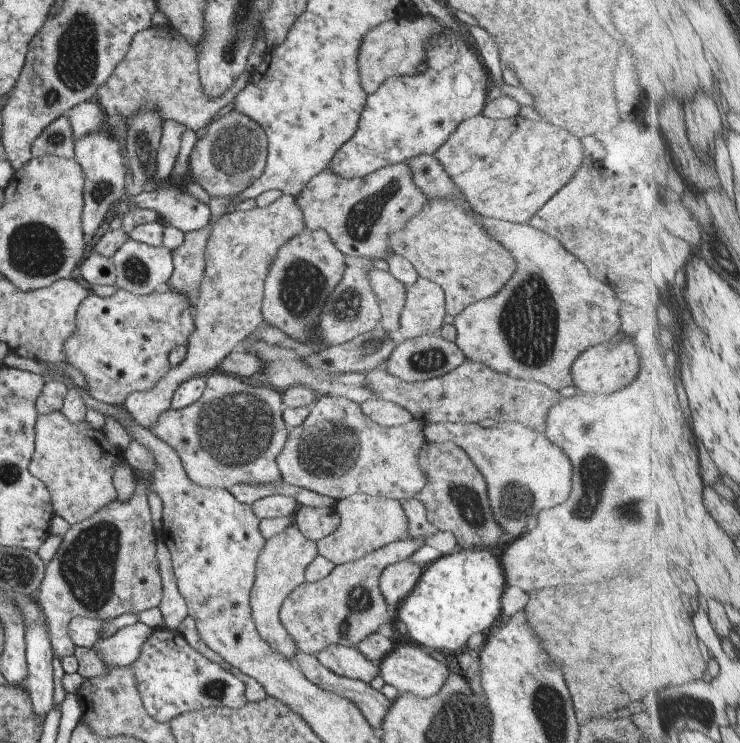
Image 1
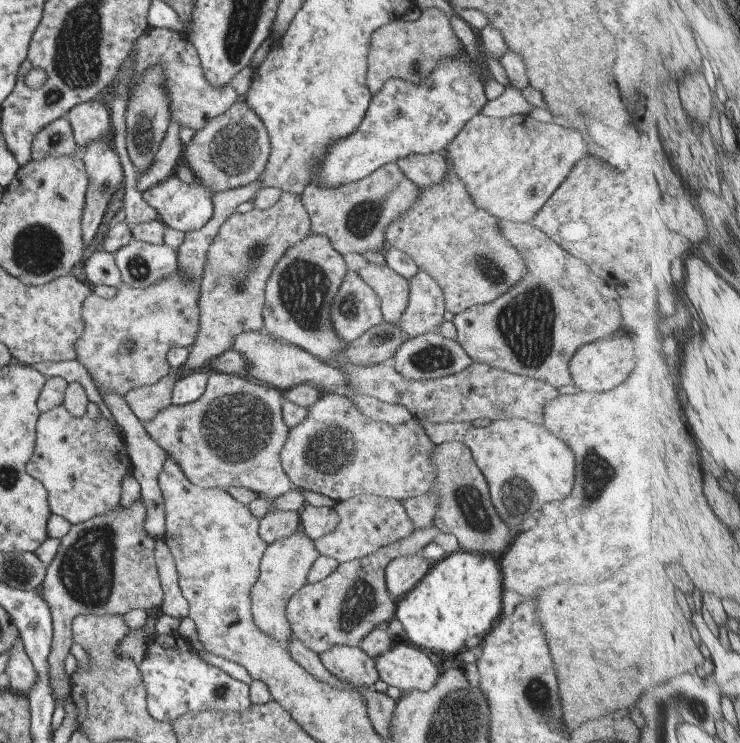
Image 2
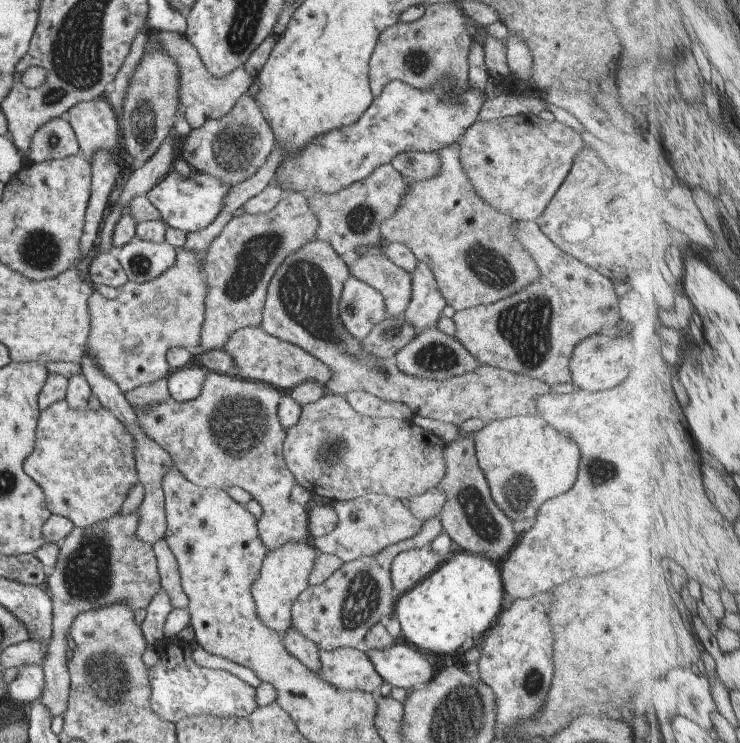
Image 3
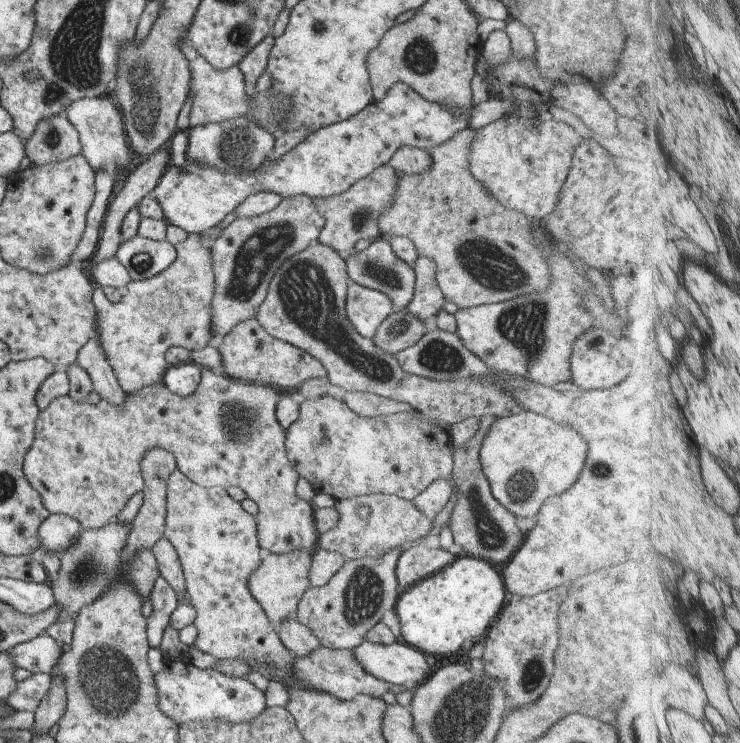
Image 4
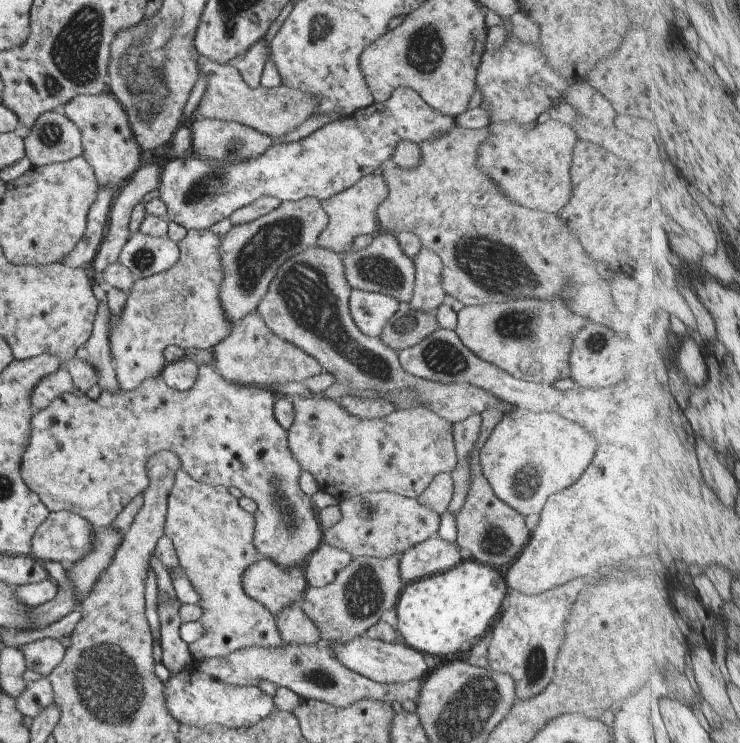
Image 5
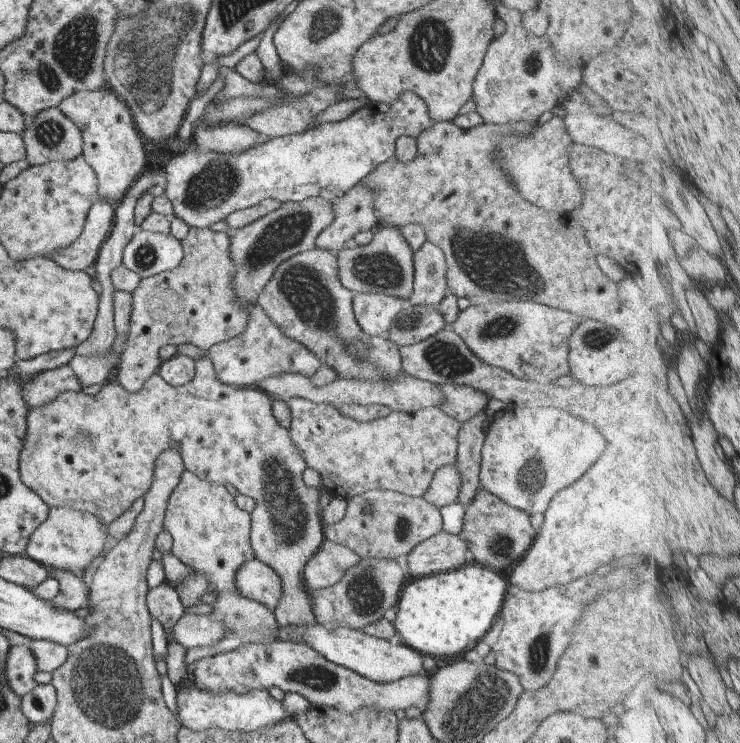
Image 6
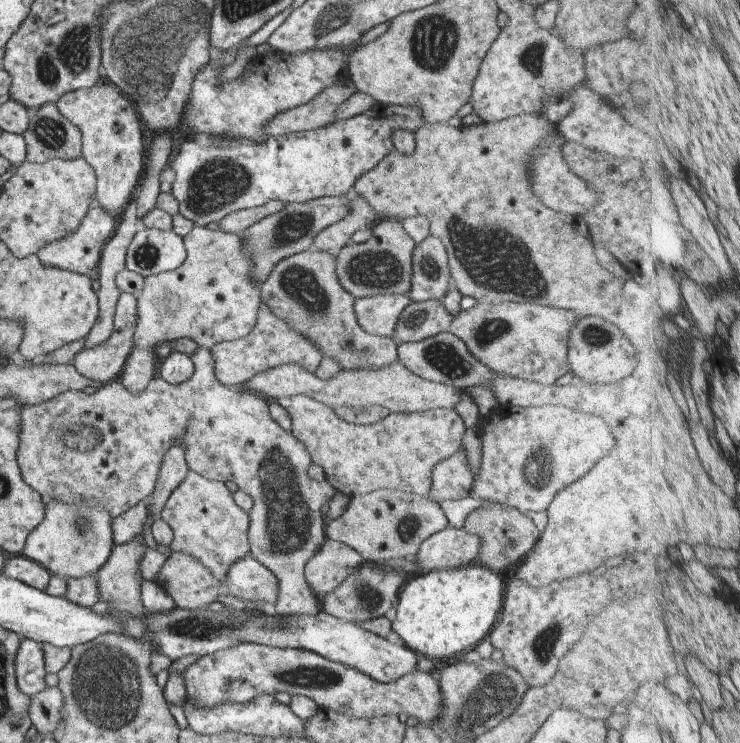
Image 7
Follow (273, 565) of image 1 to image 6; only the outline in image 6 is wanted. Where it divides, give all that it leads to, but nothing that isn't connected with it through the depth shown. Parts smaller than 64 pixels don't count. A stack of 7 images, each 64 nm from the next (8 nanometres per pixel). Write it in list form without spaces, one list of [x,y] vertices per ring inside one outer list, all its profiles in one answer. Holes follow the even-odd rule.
[[[255,558],[243,563],[235,573],[235,586],[241,596],[274,609],[282,595],[279,575]]]

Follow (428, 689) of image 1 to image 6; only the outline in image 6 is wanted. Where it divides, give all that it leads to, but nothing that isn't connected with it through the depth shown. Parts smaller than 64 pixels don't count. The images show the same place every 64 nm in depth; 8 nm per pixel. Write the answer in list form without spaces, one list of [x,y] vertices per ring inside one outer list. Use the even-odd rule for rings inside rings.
[[[347,626],[279,627],[276,629],[275,642],[295,642],[307,644],[319,656],[357,672],[376,683],[390,683],[407,676],[415,676],[423,671],[421,655],[403,643],[386,641],[365,634],[362,630],[350,629]]]

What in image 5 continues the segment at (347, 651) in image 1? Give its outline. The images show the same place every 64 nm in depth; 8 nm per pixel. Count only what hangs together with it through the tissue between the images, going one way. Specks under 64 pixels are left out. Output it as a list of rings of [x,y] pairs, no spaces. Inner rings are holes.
[[[285,645],[277,648],[245,647],[224,657],[211,657],[192,663],[202,673],[232,685],[257,685],[257,680],[269,680],[276,687],[288,688],[301,699],[313,699],[335,705],[337,708],[348,707],[359,699],[371,699],[389,703],[412,700],[416,704],[420,692],[421,680],[403,683],[378,683],[361,676],[359,673],[341,664],[331,649],[325,645]]]

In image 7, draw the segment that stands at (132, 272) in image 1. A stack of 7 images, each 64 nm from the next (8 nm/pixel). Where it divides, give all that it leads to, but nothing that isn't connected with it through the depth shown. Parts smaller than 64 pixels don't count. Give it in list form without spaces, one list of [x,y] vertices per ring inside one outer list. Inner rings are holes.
[[[142,228],[125,254],[125,269],[145,278],[177,269],[186,258],[182,239],[172,230]]]

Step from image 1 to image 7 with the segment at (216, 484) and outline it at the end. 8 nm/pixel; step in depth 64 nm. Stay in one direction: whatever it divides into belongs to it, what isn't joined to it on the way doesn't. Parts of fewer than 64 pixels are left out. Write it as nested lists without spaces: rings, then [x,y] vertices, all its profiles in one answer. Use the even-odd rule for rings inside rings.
[[[197,348],[190,360],[193,374],[177,386],[164,383],[161,378],[151,378],[145,390],[130,394],[116,379],[105,383],[93,394],[66,391],[44,404],[21,407],[15,454],[21,479],[43,502],[57,500],[65,504],[99,506],[107,510],[109,518],[116,518],[148,498],[165,452],[172,446],[181,446],[189,471],[208,480],[233,482],[240,492],[251,498],[252,506],[247,512],[249,556],[267,568],[278,582],[275,614],[311,616],[319,609],[317,597],[306,584],[304,567],[326,539],[326,519],[321,506],[335,496],[335,488],[329,482],[315,482],[307,476],[311,458],[299,440],[271,420],[267,400],[251,391],[220,385],[214,376],[214,361],[209,349]]]

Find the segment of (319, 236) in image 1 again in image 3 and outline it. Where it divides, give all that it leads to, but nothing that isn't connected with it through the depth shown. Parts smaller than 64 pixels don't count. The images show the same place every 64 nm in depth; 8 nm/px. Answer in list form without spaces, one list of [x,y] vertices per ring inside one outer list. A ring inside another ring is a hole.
[[[321,239],[306,241],[302,247],[289,253],[278,265],[266,288],[266,297],[262,308],[260,327],[279,340],[302,348],[305,352],[320,360],[331,371],[331,378],[325,384],[325,390],[341,394],[349,391],[363,391],[375,395],[384,401],[404,404],[414,415],[433,418],[441,422],[458,425],[464,420],[476,417],[484,422],[519,415],[535,415],[535,400],[541,394],[551,392],[551,388],[543,381],[516,375],[487,365],[479,365],[476,369],[465,374],[449,377],[445,380],[420,379],[400,372],[396,367],[393,356],[366,355],[360,348],[360,341],[354,339],[344,330],[337,312],[337,301],[345,279],[349,276],[348,266],[341,260],[334,248]]]

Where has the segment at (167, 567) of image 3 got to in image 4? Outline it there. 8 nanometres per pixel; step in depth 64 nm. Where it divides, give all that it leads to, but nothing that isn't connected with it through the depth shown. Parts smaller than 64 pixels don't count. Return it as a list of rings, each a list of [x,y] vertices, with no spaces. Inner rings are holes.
[[[163,536],[150,548],[156,560],[158,576],[163,578],[175,593],[178,604],[186,603],[184,576],[176,555],[169,541]]]

